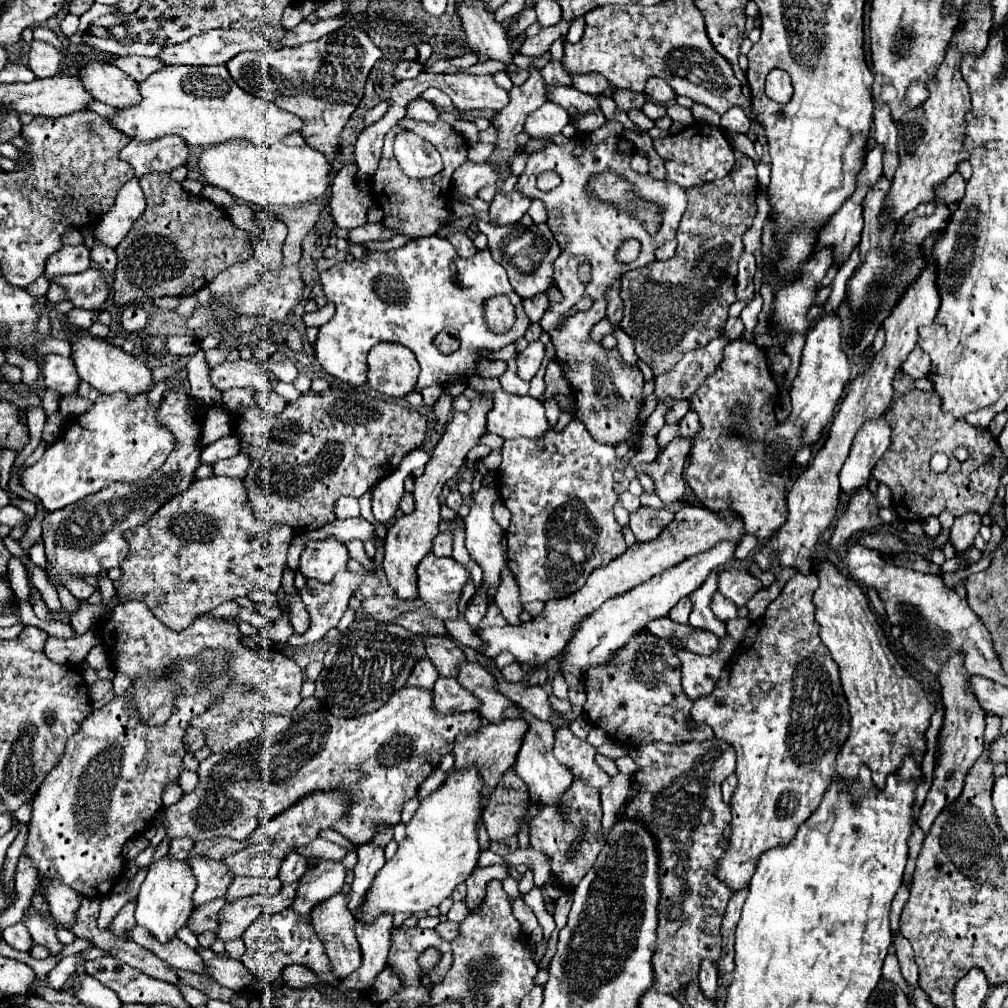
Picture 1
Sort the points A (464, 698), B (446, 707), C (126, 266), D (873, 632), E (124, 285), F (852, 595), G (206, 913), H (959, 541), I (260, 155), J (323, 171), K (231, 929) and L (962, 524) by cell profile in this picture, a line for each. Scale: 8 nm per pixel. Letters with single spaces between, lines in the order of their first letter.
A B
C E
D F
G
H L
I J
K

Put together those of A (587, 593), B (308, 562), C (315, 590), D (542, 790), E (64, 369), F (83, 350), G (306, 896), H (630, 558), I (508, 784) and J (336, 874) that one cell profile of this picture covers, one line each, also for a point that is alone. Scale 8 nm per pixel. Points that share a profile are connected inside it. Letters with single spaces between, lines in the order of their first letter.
A H
B
C
D
E
F
G J
I

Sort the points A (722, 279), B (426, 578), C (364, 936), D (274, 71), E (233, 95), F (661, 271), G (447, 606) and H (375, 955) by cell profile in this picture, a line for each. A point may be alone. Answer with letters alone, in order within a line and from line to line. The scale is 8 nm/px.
A F
B G
C H
D
E

